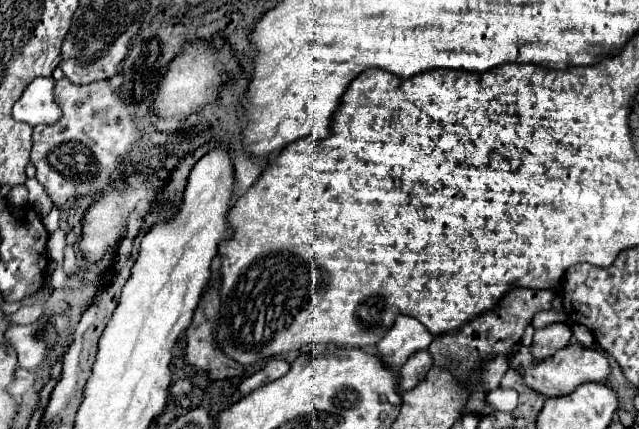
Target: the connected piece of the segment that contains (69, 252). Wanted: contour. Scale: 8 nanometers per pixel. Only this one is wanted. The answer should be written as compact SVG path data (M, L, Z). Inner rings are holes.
M66 247L64 249L64 263L62 263L64 271L70 275L78 269L78 259L76 259L76 253L74 253L74 247Z

